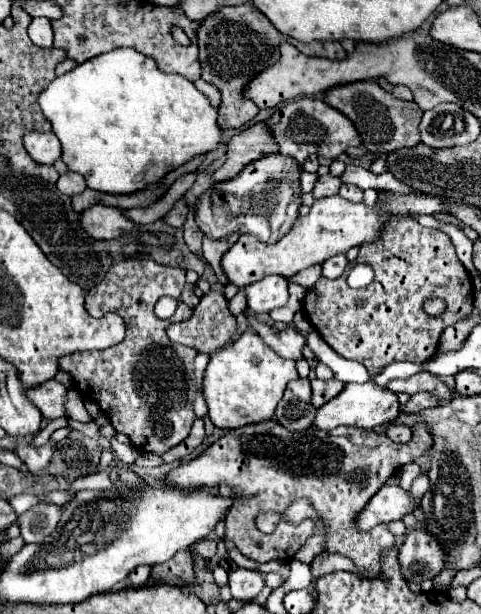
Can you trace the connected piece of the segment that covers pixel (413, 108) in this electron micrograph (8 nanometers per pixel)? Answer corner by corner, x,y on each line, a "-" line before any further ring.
374,80
352,82
352,84
330,88
328,92
324,92
324,102
340,110
354,122
354,126
358,128
364,140
364,148
372,154
382,154
382,152
388,154
396,148
416,146
420,142
420,136
418,136
418,124
422,116
420,106
416,102
404,102
394,98
390,92
382,90
380,84

